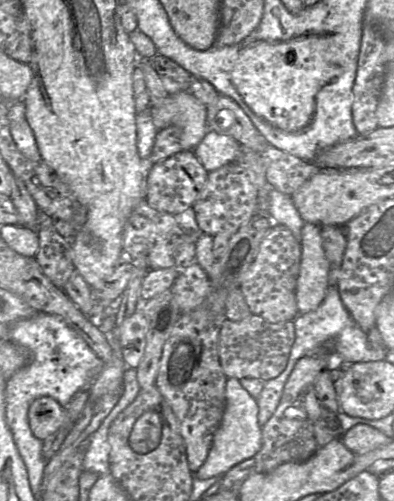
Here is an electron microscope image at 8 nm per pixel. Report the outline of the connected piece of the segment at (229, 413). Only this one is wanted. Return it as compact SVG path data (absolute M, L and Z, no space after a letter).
M228 378L225 388L226 407L222 421L216 430L208 456L203 465L194 473L198 479L222 477L233 466L253 457L261 448L261 429L258 423L259 407L236 378Z

